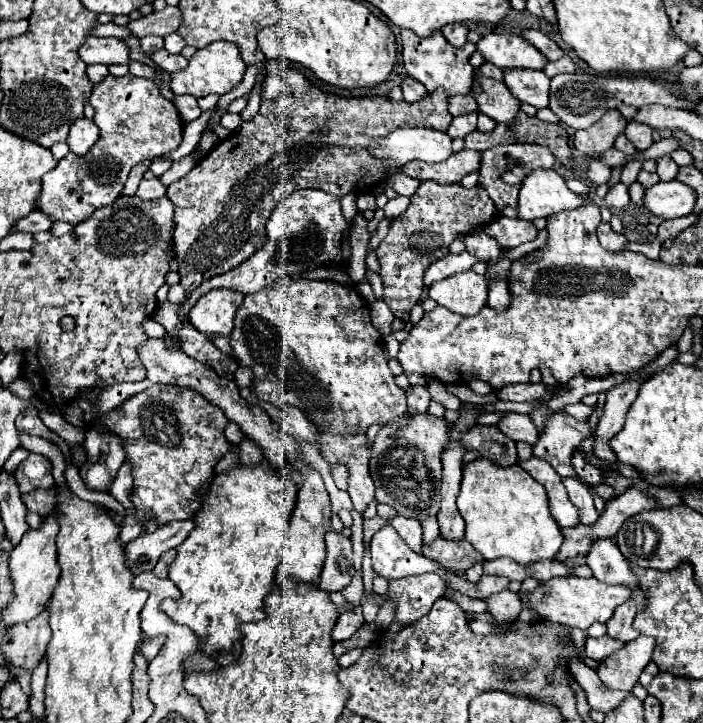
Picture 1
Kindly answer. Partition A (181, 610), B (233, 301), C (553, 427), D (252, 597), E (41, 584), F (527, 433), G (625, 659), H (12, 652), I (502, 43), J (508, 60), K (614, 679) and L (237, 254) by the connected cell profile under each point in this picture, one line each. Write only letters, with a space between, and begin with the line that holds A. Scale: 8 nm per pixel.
A D
B
C
E
F
G K
H
I J
L

